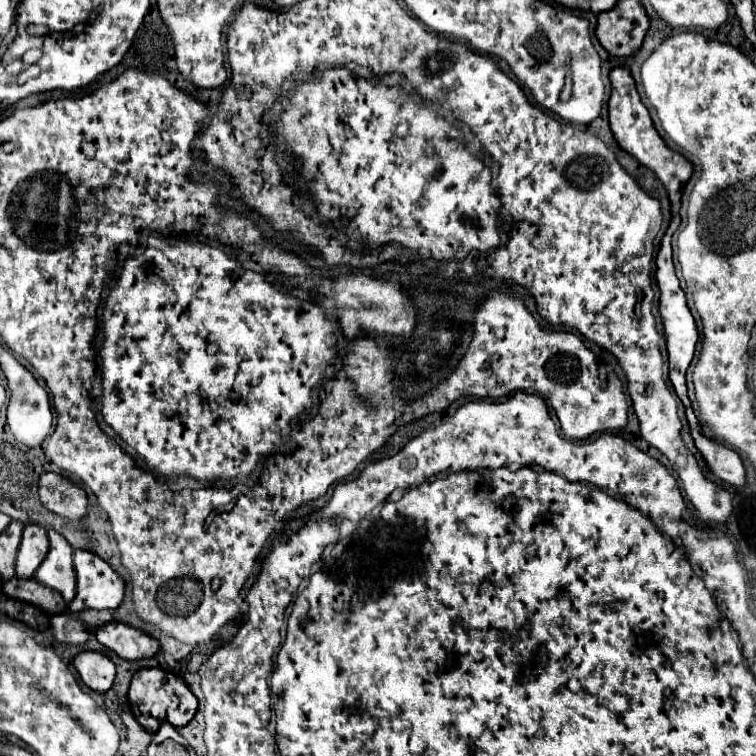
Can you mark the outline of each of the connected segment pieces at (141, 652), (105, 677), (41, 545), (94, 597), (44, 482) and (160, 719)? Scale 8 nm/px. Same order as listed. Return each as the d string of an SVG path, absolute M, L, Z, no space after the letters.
M108 622L100 626L96 630L96 640L124 660L152 658L160 650L160 644L152 636L122 622Z
M82 652L74 658L74 668L78 670L78 676L82 678L82 682L94 690L94 692L108 692L114 684L114 676L116 676L116 666L114 662L100 654L100 652Z
M28 524L22 534L18 558L16 558L16 576L32 578L36 568L44 562L48 554L48 536L44 526Z
M74 550L76 596L68 610L78 614L82 610L114 610L124 596L124 580L96 554Z
M60 474L40 476L40 502L54 514L78 522L88 514L86 492Z
M160 668L138 670L132 678L132 684L128 690L128 700L130 700L130 706L134 706L138 710L138 722L150 734L154 734L164 722L168 722L176 728L186 726L194 718L196 708L198 708L198 700L194 698L190 688L186 686L186 682L180 676L160 670Z

